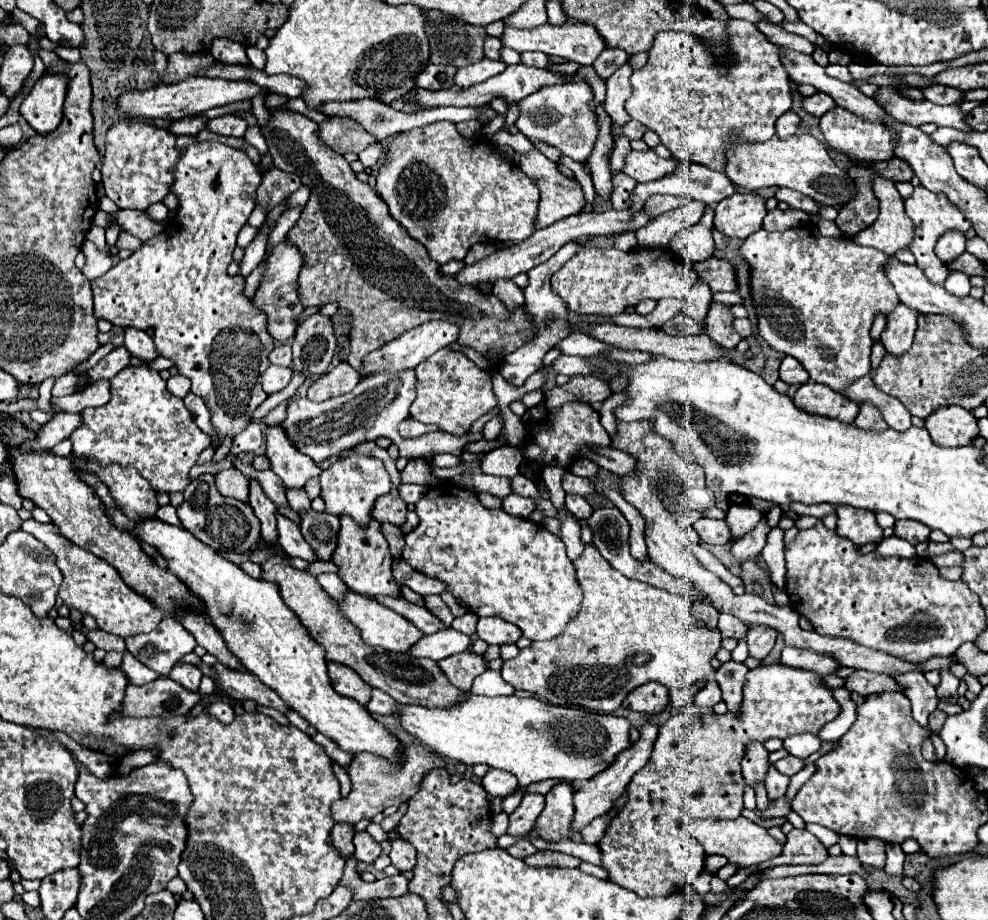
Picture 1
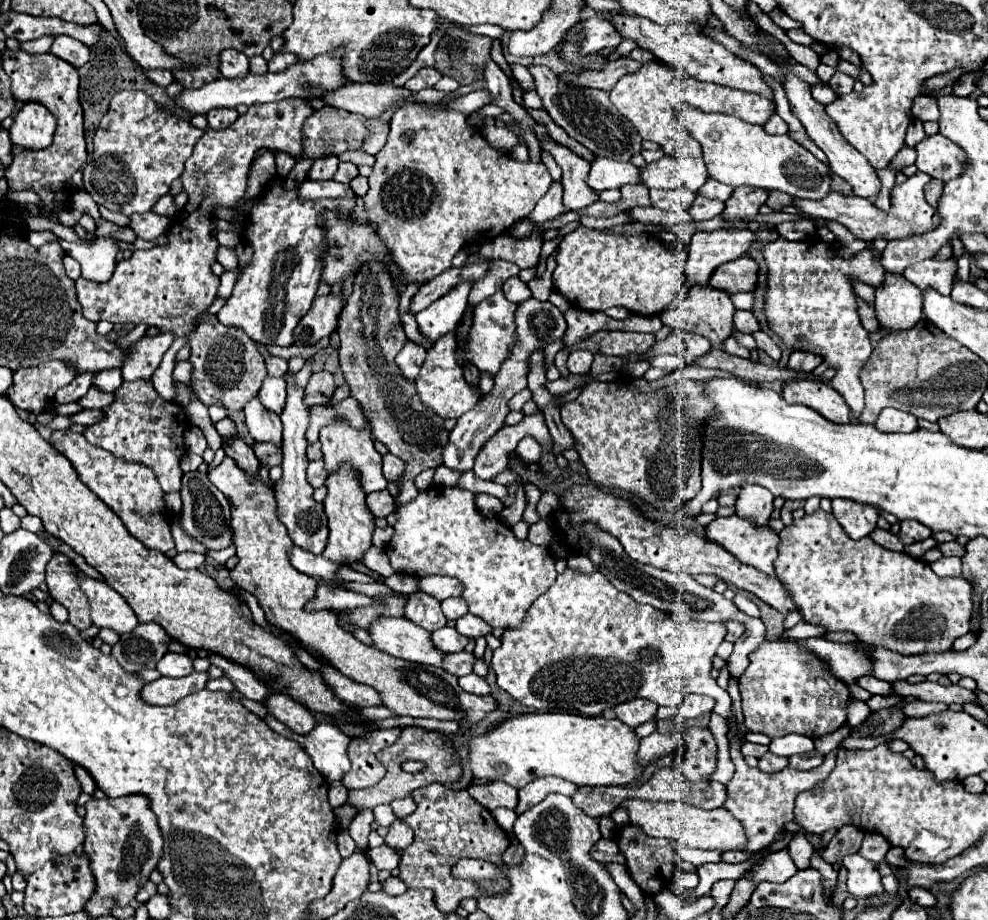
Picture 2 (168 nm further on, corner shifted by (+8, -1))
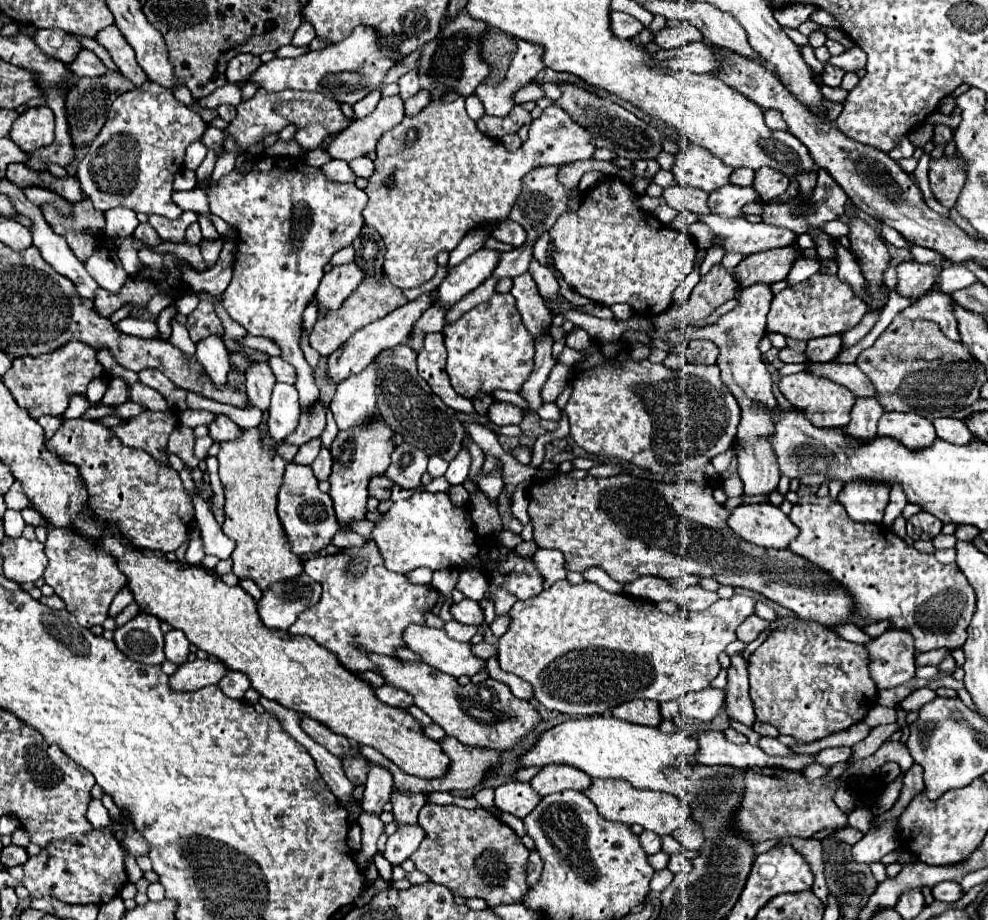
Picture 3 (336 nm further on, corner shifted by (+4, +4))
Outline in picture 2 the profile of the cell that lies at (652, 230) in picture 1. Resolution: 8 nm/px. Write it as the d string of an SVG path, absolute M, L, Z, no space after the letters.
M696 197L692 207L688 209L688 213L694 221L704 221L704 219L712 219L712 217L720 215L722 209L724 209L724 203L720 203L720 201L712 201L712 199L708 201L704 197Z

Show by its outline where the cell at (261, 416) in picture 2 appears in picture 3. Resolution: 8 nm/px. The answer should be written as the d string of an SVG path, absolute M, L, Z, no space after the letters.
M256 360L246 370L246 392L252 406L266 410L270 406L274 384L276 384L276 378L272 374L268 360Z

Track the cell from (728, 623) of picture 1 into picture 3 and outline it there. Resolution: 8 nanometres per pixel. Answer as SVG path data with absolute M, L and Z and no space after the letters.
M754 614L752 618L746 618L746 620L742 622L742 626L740 626L740 630L738 630L738 640L750 644L750 642L756 640L756 638L760 636L760 632L764 632L768 626L770 626L768 620L762 620L760 616Z

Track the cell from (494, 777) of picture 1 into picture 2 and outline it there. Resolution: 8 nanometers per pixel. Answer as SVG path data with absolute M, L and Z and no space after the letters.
M488 781L484 785L468 787L468 793L488 809L508 807L514 809L518 803L518 789L504 781Z

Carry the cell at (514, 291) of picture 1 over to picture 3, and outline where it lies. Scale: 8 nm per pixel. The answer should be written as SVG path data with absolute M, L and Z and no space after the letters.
M494 294L456 322L446 324L442 334L448 350L446 372L450 384L464 398L472 400L478 392L492 394L494 390L520 392L534 368L534 338L526 330L510 294Z

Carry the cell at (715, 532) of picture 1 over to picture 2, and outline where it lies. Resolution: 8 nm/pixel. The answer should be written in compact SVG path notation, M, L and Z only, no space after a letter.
M738 515L714 519L704 527L704 537L730 551L738 561L756 567L760 573L774 577L774 559L778 555L778 535L770 527L756 531L752 523L744 523Z

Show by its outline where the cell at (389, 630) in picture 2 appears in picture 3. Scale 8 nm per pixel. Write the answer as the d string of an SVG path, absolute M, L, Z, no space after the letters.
M408 626L404 640L410 650L422 656L422 660L450 676L474 676L486 670L486 660L474 656L470 642L458 642L448 638L444 630L428 626Z

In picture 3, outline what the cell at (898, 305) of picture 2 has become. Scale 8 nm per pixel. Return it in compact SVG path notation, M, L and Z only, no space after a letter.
M902 262L902 264L898 264L898 288L896 288L896 292L902 296L918 298L932 288L940 270L942 270L942 266L934 266L934 264Z

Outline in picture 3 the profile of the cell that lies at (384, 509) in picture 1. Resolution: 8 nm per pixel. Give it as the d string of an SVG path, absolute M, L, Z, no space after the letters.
M384 474L382 476L374 476L368 484L368 492L370 496L374 496L376 500L388 500L390 498L390 490L392 490L394 482L390 478L386 478Z

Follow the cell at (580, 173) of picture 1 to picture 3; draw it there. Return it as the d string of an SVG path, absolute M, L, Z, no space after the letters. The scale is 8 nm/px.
M532 274L516 276L510 294L516 300L516 308L524 320L524 324L528 326L532 336L538 338L542 334L542 330L550 324L552 314L548 312L542 296L538 294L538 288L536 288L536 282L532 280Z

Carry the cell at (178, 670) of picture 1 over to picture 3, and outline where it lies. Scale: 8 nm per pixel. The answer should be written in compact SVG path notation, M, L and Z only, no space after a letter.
M170 630L164 634L164 652L170 662L184 664L188 658L188 652L190 652L188 648L190 648L190 642L186 640L186 636L180 630Z

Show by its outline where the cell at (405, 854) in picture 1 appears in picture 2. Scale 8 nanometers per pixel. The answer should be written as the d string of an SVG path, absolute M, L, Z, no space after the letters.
M400 819L394 821L394 825L388 829L388 835L384 837L386 845L392 847L392 849L398 851L398 853L406 851L406 849L412 845L412 839L414 839L412 829L410 829L408 825L404 825Z

